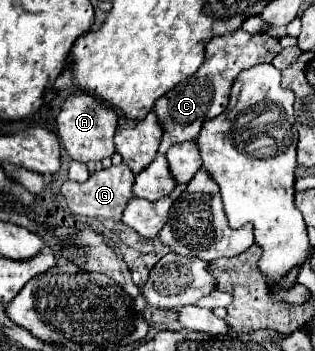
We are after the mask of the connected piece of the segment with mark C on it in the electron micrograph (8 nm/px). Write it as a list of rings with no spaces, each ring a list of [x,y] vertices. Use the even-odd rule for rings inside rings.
[[[241,28],[237,32],[229,32],[229,34],[209,40],[209,44],[205,46],[205,62],[191,76],[191,80],[177,84],[173,90],[169,90],[165,96],[161,96],[155,102],[153,112],[157,114],[159,124],[163,128],[159,152],[165,154],[169,150],[169,146],[173,146],[173,144],[195,140],[203,126],[203,120],[215,118],[227,108],[229,90],[231,90],[231,84],[237,78],[237,74],[243,72],[245,68],[251,68],[251,66],[257,66],[263,62],[271,62],[281,50],[283,48],[277,38],[273,38],[265,32],[247,34]]]

